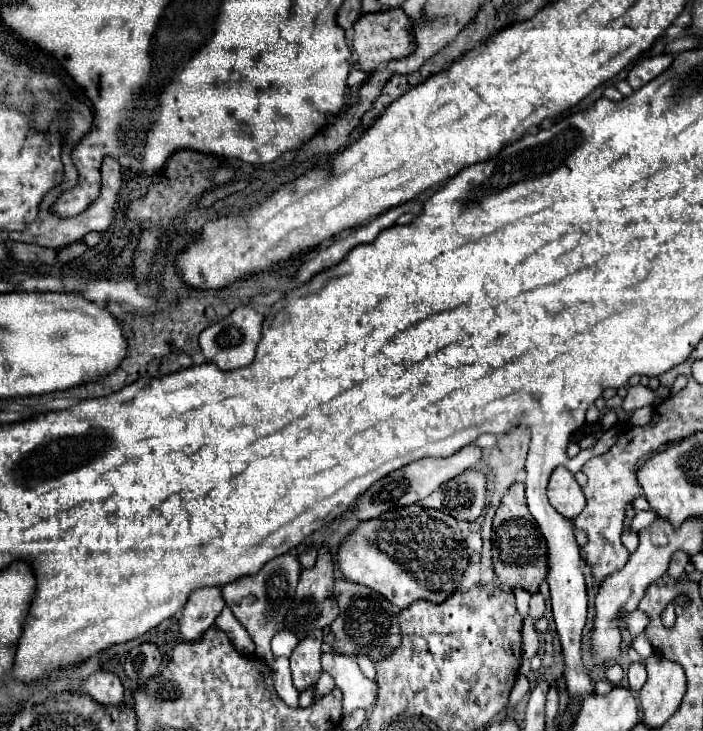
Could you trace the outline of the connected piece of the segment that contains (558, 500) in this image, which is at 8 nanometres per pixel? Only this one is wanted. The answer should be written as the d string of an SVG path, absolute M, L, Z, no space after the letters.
M558 466L550 476L548 500L552 508L568 520L574 520L586 508L586 496L582 494L574 474L564 466Z

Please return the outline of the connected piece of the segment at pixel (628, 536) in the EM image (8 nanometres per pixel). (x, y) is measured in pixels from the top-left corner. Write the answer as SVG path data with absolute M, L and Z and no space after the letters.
M631 530L624 531L621 536L621 541L628 550L628 552L632 554L638 547L639 543L638 533Z

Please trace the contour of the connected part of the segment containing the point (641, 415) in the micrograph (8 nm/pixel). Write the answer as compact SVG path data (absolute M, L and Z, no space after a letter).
M653 406L643 407L632 414L632 420L629 422L633 427L644 426L644 424L648 424L651 421L653 415Z

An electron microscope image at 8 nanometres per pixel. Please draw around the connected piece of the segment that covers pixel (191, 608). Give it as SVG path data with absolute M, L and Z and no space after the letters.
M210 586L210 588L200 588L194 590L182 610L180 618L180 632L184 640L198 640L220 616L224 604L222 604L222 594L220 588Z

